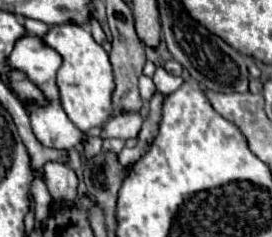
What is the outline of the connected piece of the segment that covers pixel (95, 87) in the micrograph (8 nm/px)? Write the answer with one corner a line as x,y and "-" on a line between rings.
71,21
51,25
49,31
41,37
41,41
43,45
57,51
63,59
57,71
57,87
59,87
59,101
67,117
83,133
91,127
101,127
111,115
111,93
115,87
109,55
105,53
105,49
93,39
93,35
85,25

